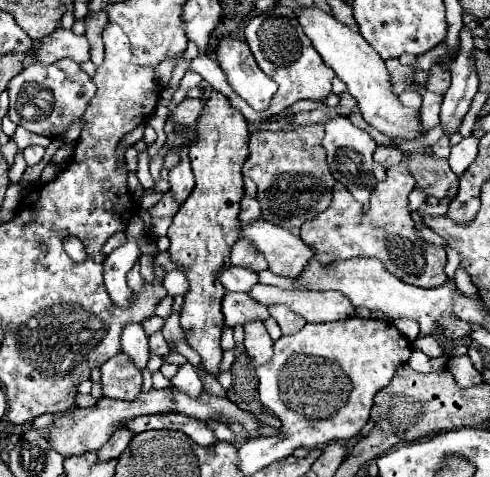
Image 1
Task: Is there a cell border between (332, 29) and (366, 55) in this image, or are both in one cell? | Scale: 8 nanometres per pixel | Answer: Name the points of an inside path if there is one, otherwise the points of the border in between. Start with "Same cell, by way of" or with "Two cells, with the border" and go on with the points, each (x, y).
Same cell, by way of (349, 47)

